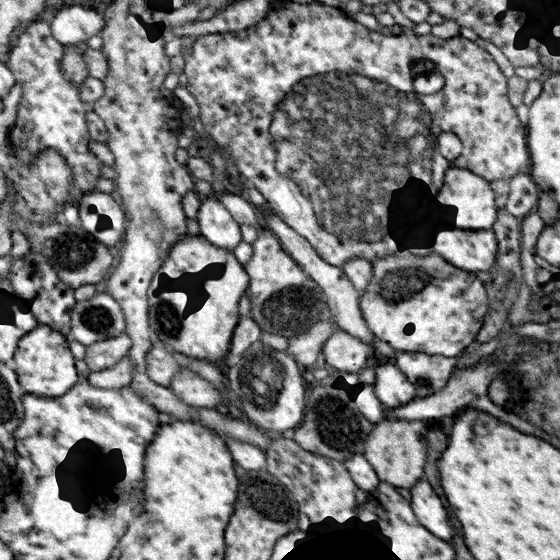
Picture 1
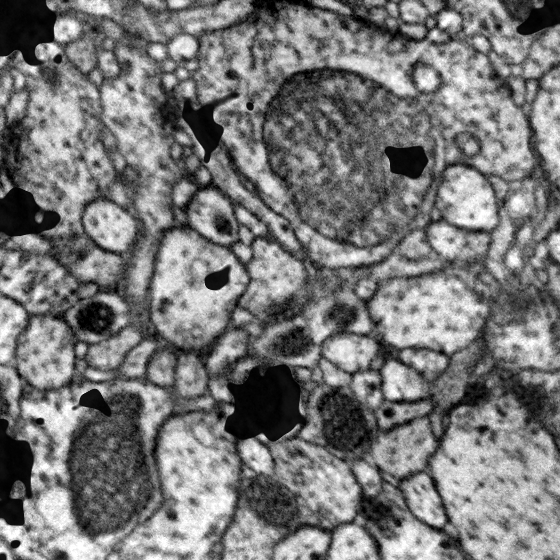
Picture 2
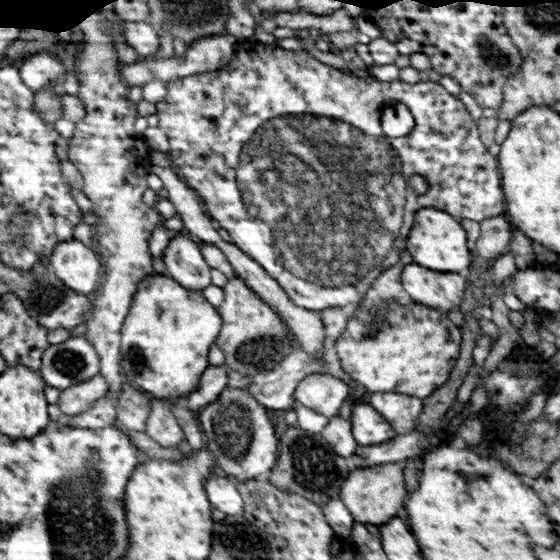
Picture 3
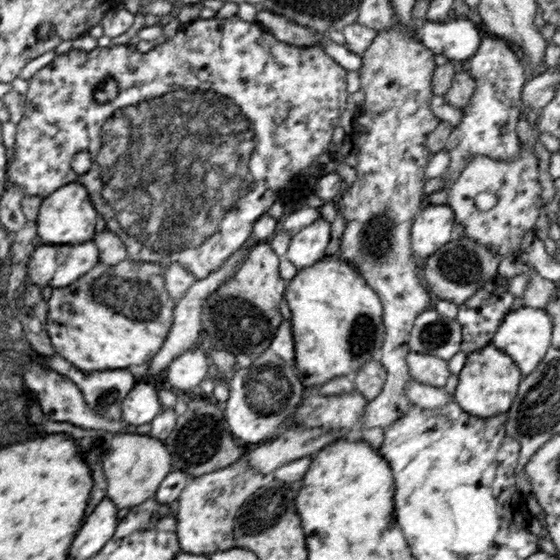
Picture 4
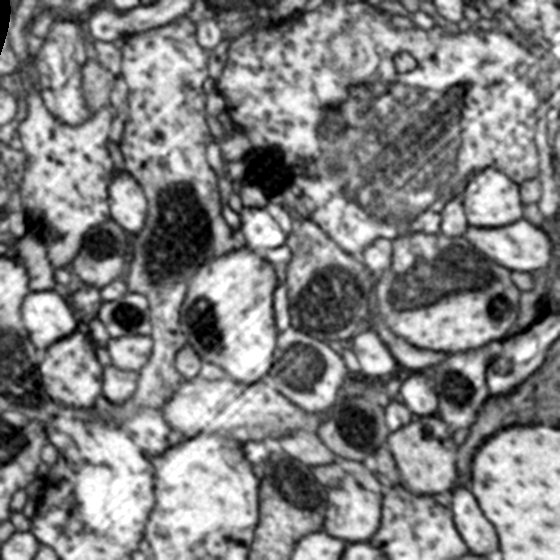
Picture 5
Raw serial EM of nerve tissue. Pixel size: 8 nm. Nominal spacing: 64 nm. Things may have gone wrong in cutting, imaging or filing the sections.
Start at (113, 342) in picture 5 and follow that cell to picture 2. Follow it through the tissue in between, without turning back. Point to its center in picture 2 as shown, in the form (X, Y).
(107, 355)

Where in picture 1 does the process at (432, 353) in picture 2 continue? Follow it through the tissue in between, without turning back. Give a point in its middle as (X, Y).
(429, 373)

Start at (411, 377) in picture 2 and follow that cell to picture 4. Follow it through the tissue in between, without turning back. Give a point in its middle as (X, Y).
(140, 407)

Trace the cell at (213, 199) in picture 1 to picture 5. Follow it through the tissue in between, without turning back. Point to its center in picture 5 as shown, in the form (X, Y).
(261, 231)

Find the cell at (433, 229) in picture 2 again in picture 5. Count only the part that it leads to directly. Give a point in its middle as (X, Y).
(526, 248)

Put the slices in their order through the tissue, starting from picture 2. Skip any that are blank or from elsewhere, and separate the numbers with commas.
2, 3, 1, 4, 5

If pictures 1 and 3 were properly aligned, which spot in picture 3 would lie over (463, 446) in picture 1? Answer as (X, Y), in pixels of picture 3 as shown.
(436, 487)

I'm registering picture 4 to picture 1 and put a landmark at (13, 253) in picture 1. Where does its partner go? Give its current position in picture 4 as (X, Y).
(518, 268)

